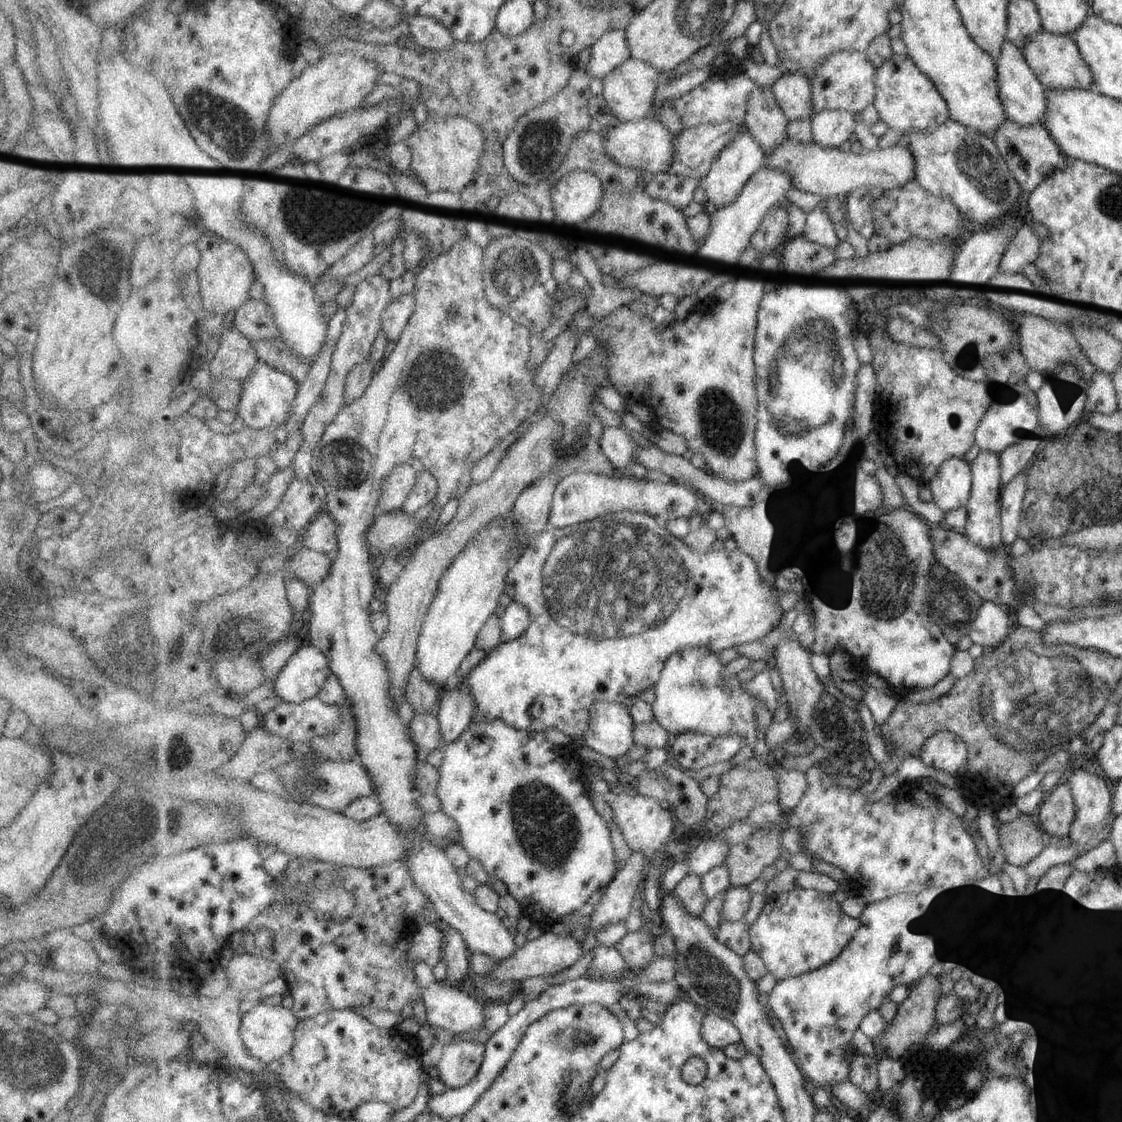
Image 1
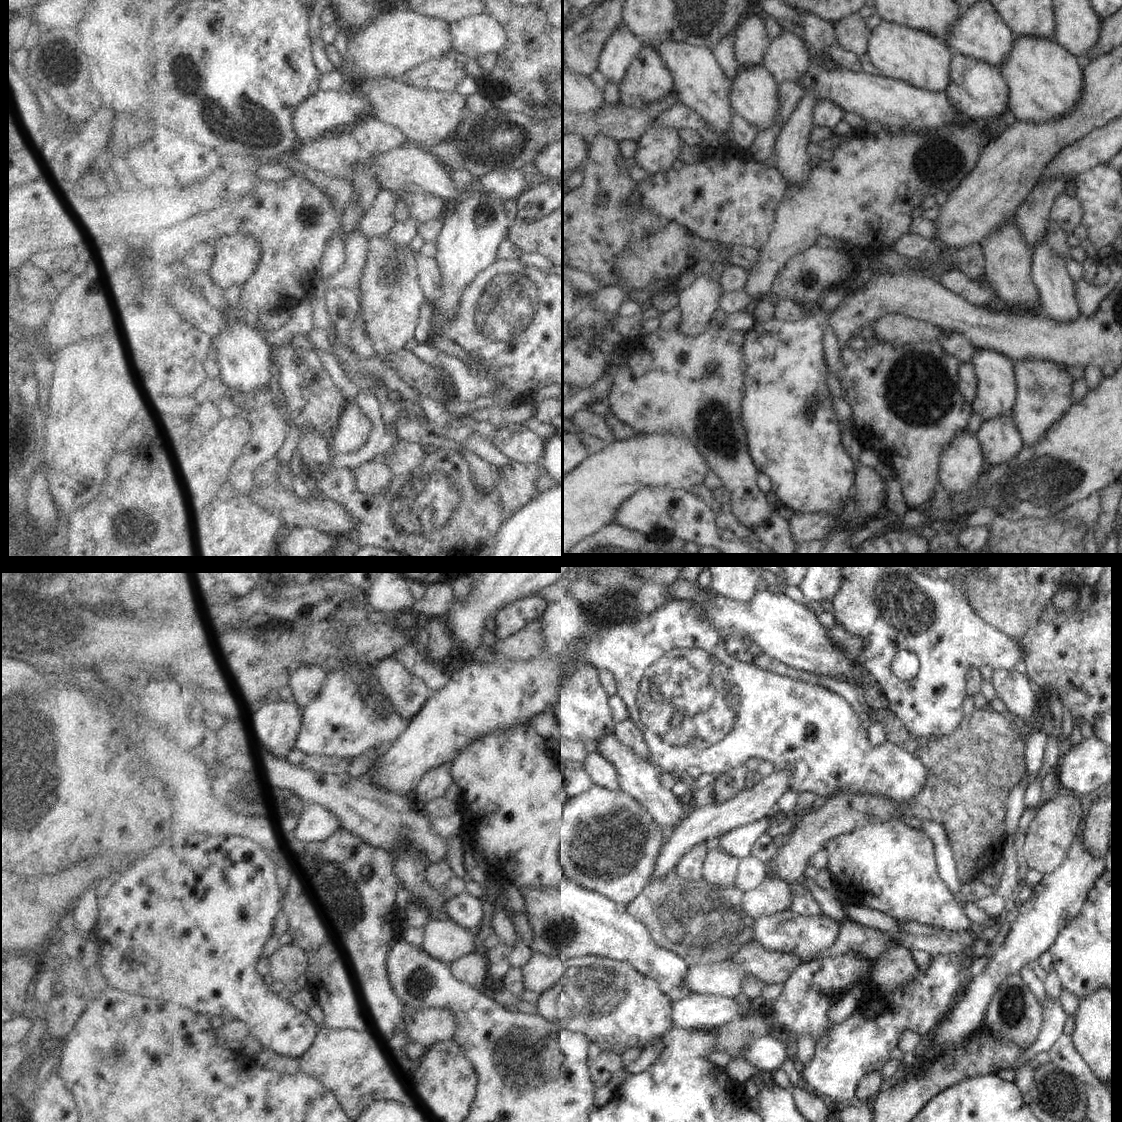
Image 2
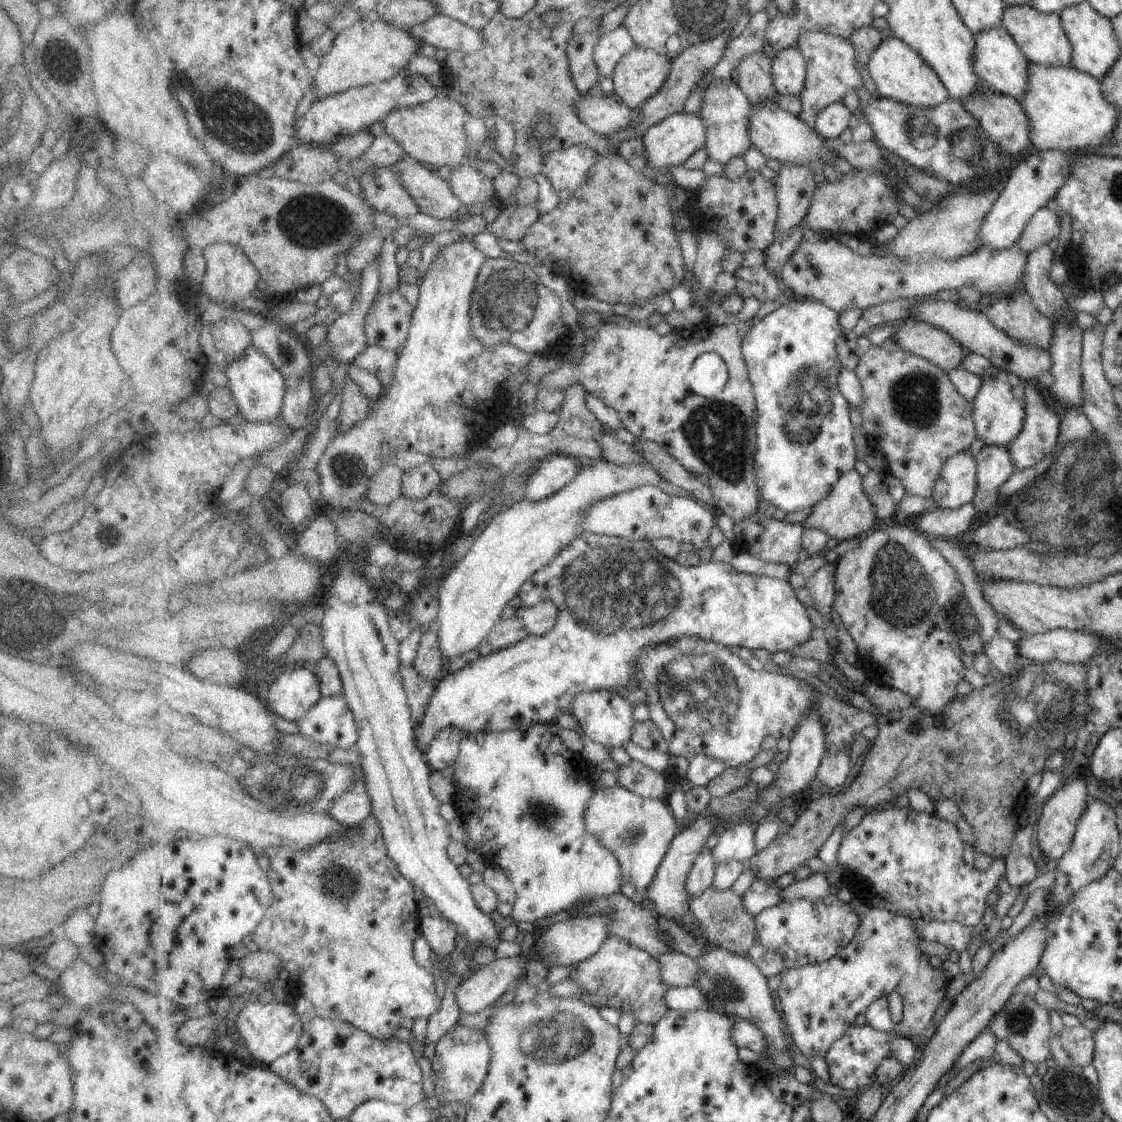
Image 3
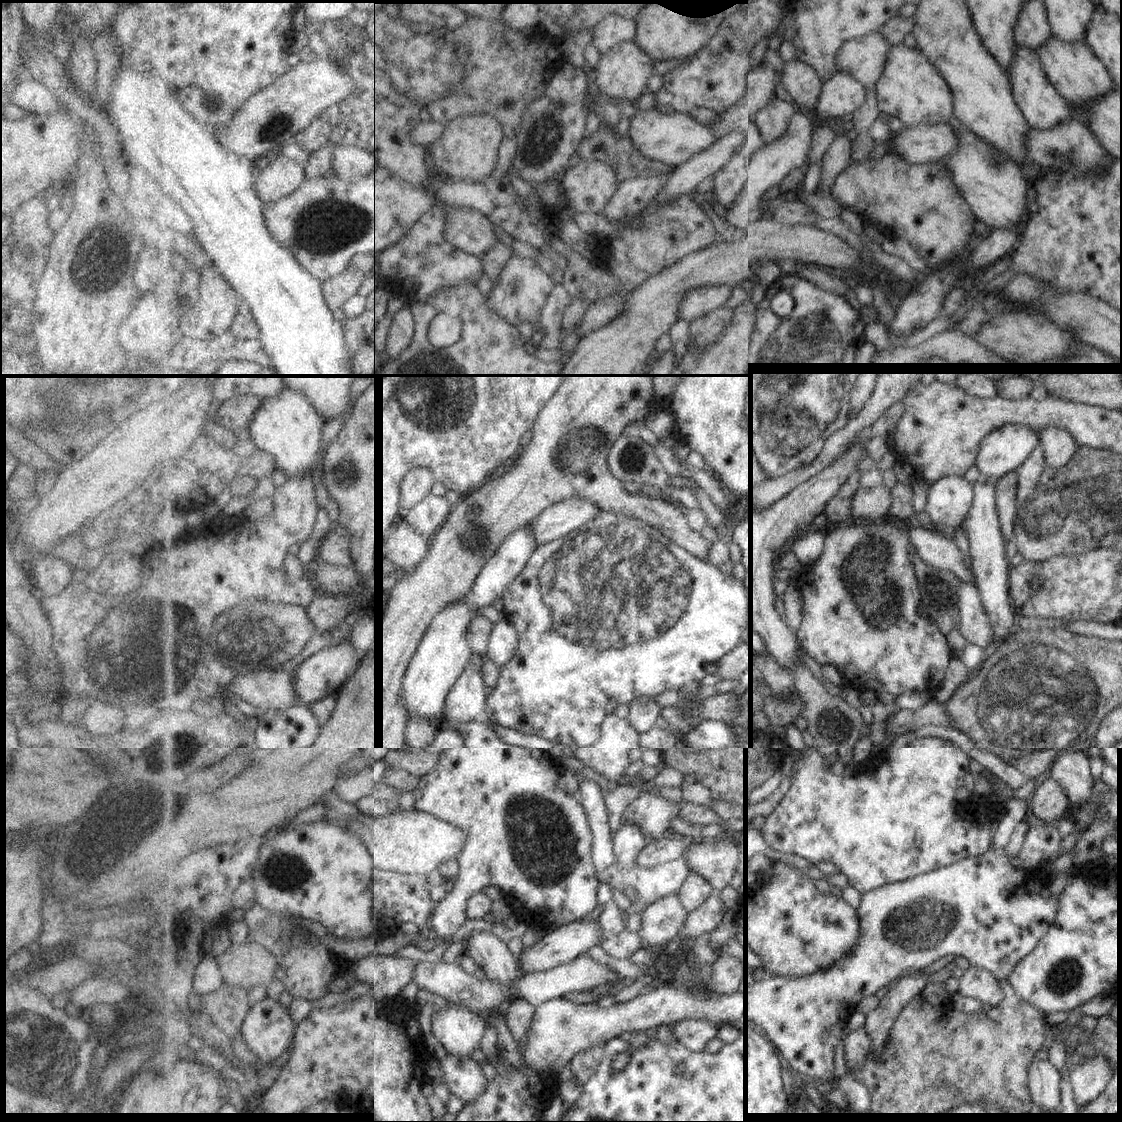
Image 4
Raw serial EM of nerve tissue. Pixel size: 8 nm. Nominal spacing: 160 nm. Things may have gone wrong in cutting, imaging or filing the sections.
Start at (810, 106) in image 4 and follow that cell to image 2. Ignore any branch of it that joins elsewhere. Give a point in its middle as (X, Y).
(788, 58)

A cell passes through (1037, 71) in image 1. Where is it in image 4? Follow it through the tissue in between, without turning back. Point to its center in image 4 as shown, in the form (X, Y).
(1079, 76)

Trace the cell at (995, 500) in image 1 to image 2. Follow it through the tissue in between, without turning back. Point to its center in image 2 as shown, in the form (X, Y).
(1002, 442)

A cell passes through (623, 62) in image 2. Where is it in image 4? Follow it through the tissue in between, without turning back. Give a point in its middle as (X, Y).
(616, 30)

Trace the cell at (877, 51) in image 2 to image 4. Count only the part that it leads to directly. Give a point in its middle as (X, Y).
(914, 89)

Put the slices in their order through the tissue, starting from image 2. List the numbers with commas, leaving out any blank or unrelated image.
2, 3, 1, 4

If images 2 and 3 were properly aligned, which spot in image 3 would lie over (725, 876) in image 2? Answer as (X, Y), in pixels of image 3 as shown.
(741, 868)

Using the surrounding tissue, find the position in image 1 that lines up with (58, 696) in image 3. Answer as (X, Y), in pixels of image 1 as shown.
(59, 692)

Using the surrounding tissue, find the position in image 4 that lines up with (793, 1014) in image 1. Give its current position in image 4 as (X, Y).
(787, 1005)

